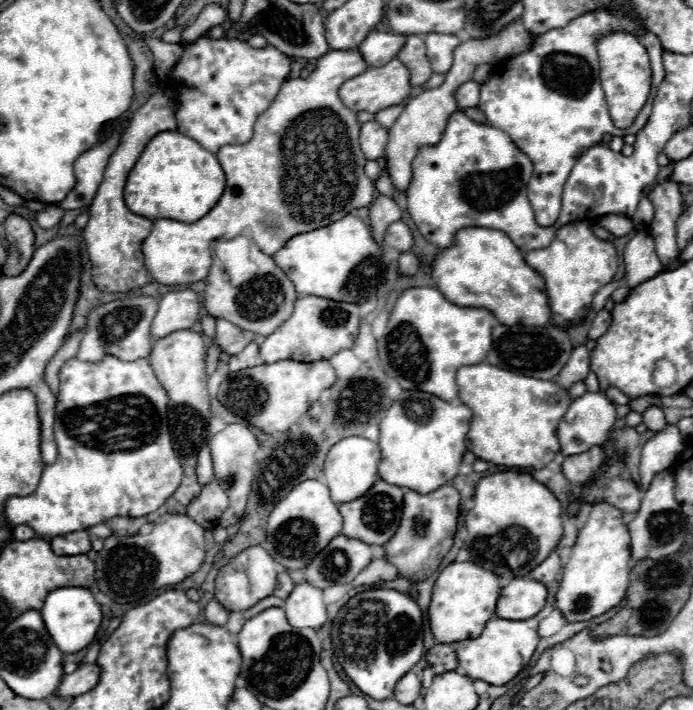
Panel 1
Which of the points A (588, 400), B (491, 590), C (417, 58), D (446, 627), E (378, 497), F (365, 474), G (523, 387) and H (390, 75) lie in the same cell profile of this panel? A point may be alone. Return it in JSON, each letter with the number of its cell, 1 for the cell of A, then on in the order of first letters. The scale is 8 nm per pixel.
{"A":1,"B":2,"C":3,"D":2,"E":4,"F":5,"G":6,"H":7}

